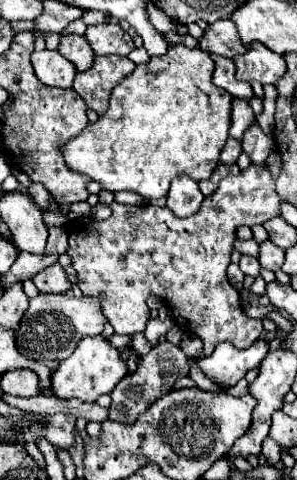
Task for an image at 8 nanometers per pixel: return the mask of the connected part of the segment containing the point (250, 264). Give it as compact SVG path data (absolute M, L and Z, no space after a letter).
M241 255L239 267L241 267L241 271L243 271L245 275L251 275L251 277L257 277L257 275L259 275L259 269L261 269L257 257L251 257L251 255Z

